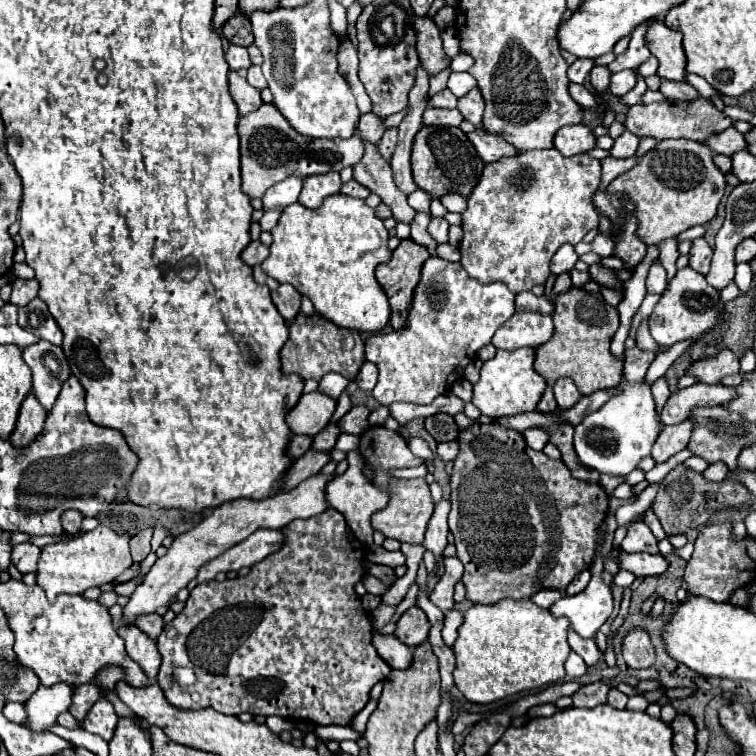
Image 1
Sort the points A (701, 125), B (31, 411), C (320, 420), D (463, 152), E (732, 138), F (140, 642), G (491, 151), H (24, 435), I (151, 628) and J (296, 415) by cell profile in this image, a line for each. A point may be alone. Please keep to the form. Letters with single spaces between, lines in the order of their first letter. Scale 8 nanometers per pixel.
A
B H
C J
D
E
F
G
I

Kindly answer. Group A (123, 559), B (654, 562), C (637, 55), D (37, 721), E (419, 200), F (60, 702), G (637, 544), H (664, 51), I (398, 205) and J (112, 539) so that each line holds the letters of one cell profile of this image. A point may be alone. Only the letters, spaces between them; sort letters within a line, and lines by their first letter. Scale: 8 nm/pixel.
A J
B
C
D F
E
G
H
I

